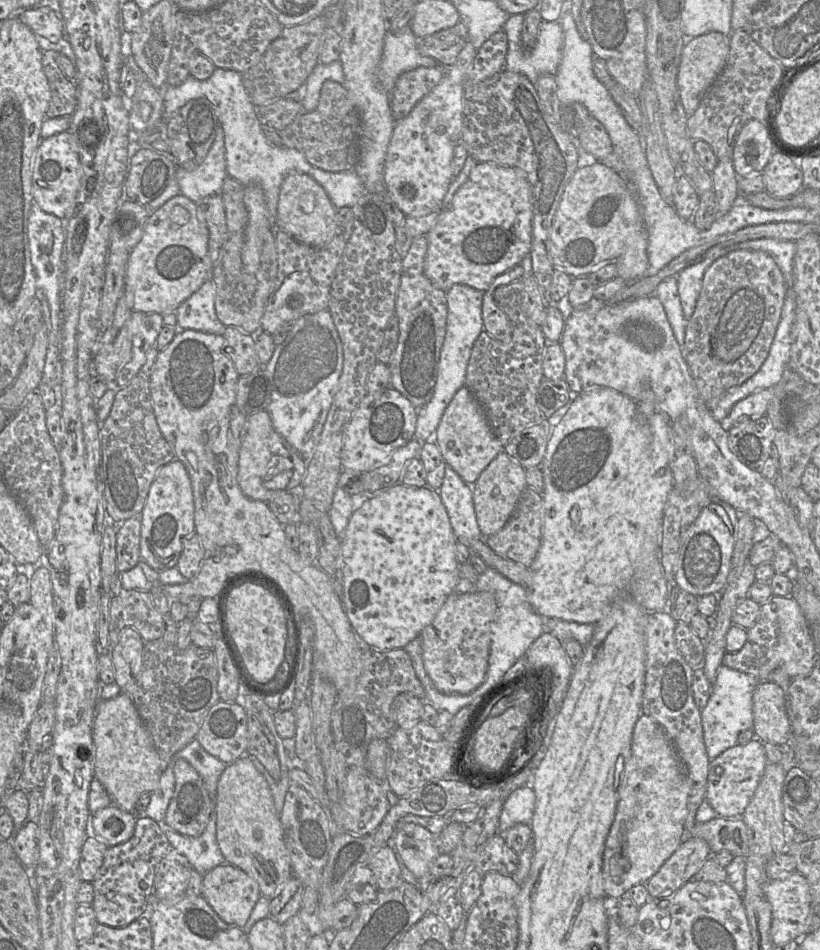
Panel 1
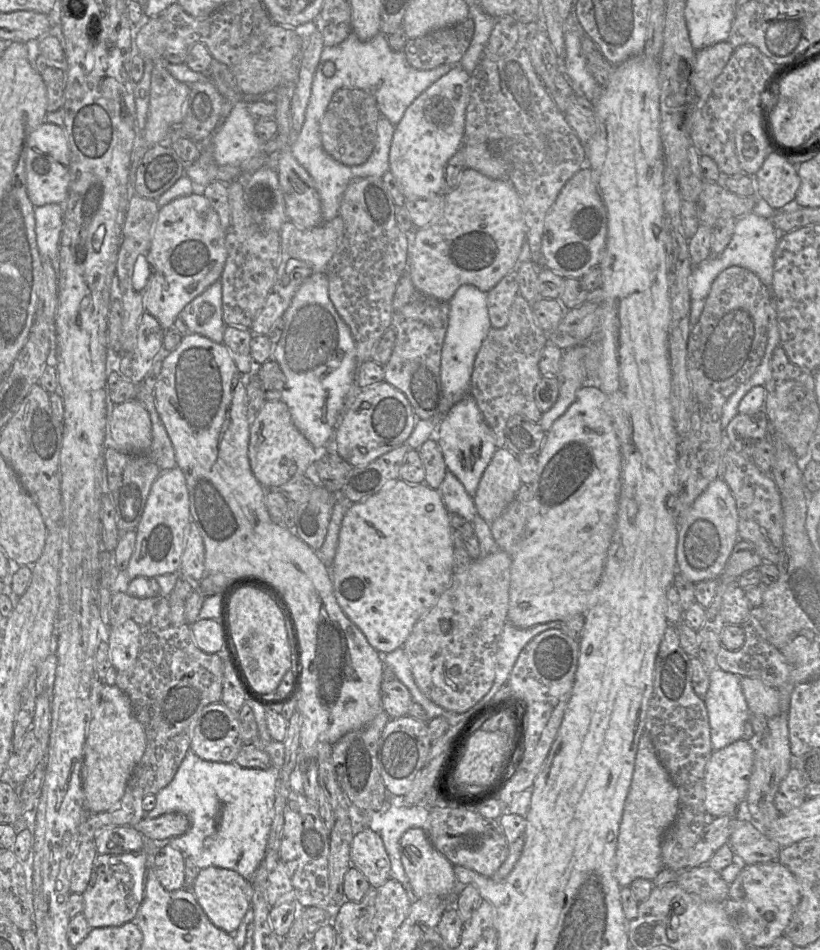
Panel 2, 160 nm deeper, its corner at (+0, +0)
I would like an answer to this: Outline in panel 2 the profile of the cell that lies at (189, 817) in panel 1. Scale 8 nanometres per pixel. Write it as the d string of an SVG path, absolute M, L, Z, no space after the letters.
M166 813L156 818L145 817L133 826L145 839L155 843L168 843L171 838L182 836L190 827L187 816L182 813Z

